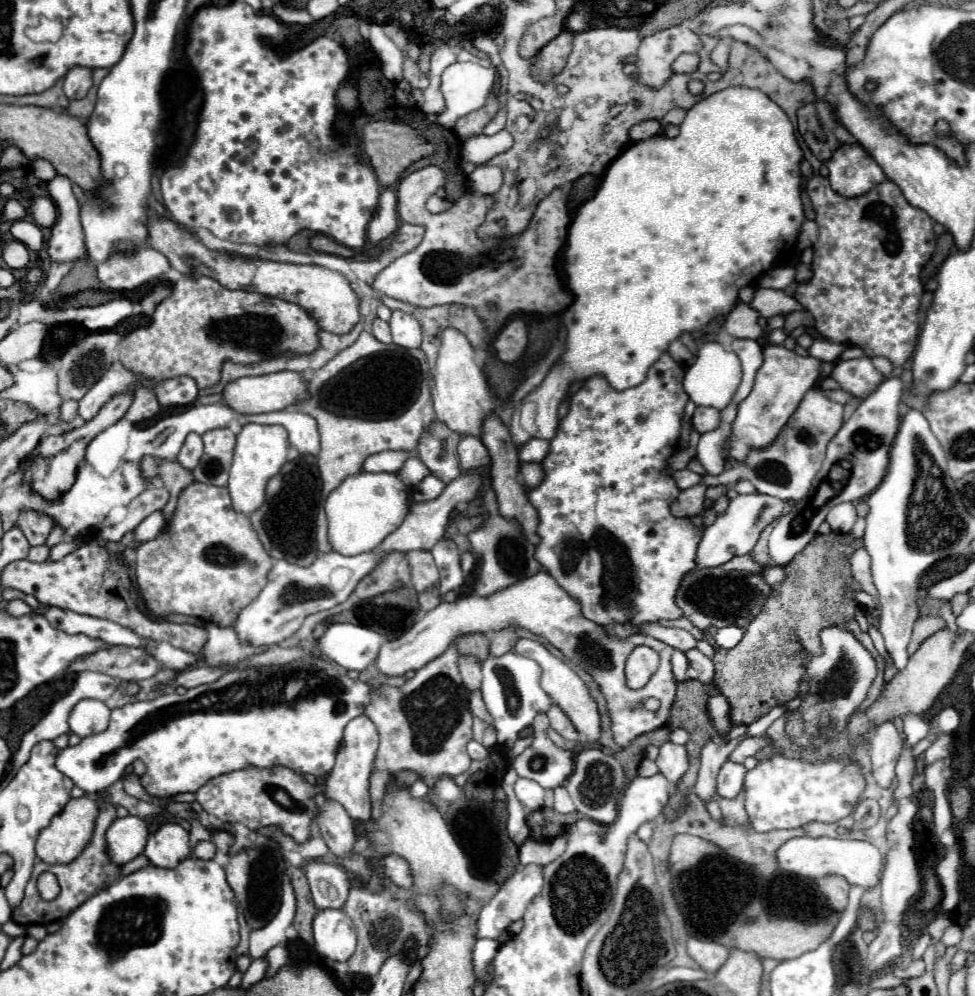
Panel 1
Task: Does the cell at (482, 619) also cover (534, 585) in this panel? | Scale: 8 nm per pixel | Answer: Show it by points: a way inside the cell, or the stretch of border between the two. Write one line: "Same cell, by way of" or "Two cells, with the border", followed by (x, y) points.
Same cell, by way of (508, 605)

